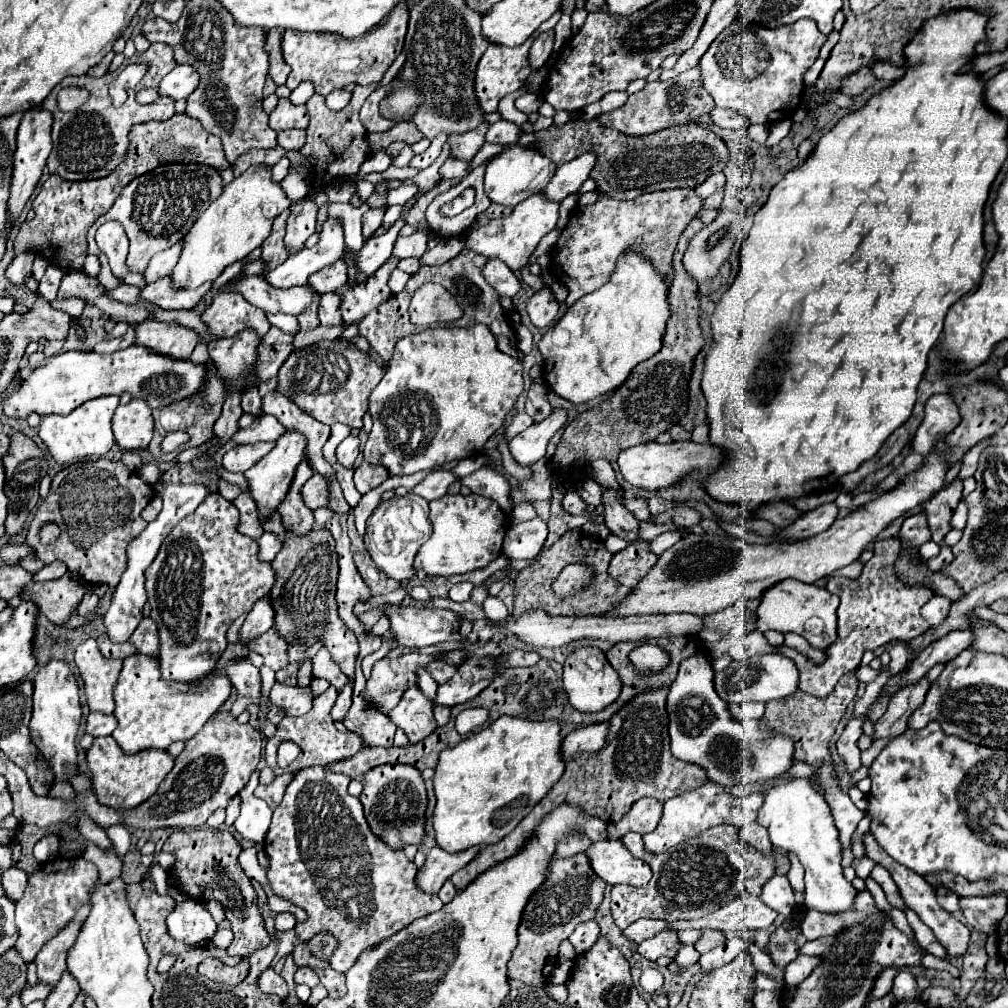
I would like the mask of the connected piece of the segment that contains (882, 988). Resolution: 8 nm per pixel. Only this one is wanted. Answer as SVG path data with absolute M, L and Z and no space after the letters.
M885 967L885 969L875 977L875 983L873 983L873 989L871 989L869 999L875 999L875 997L879 999L879 997L887 995L887 993L891 991L891 981L893 981L895 973L897 973L897 969L893 969L893 967Z

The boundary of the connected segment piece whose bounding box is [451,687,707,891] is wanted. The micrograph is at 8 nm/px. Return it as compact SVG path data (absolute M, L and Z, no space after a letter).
M669 687L665 689L651 689L645 693L639 693L625 709L619 709L611 717L611 731L607 735L607 743L597 753L575 753L567 759L567 767L563 777L553 785L553 789L547 793L547 797L541 799L539 805L513 829L501 843L487 845L479 851L479 855L467 863L463 869L459 869L455 875L451 875L453 885L461 891L465 885L473 881L479 873L489 869L491 865L511 857L517 853L517 849L523 845L523 841L533 833L539 819L549 813L553 807L557 807L561 801L569 801L575 805L581 805L589 815L601 817L603 821L619 821L631 805L641 797L655 797L657 801L667 801L675 795L681 795L689 789L699 787L707 781L705 769L701 765L693 765L689 761L681 761L673 757L669 747L669 717L665 711Z

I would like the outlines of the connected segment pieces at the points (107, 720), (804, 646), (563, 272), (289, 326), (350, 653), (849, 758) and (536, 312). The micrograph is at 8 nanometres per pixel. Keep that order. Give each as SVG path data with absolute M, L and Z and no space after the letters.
M89 713L85 731L95 737L105 737L105 735L111 735L115 727L117 727L117 717L105 715L105 713Z
M785 633L785 645L793 647L793 649L799 649L801 653L805 653L807 657L813 657L815 661L821 661L821 659L823 659L823 651L811 647L811 645L809 645L801 635L797 635L797 633Z
M693 189L655 191L631 201L617 201L599 195L595 203L579 207L579 211L575 209L551 253L551 275L567 287L567 305L573 305L593 289L599 289L609 279L615 259L635 245L651 257L661 275L667 275L677 241L699 209L701 199Z
M267 315L271 325L277 325L279 329L283 329L285 333L297 333L299 327L297 327L297 319L291 317L291 315Z
M311 529L305 537L297 537L295 533L285 533L283 549L273 559L275 569L275 585L271 589L271 599L275 607L275 629L287 643L305 643L313 645L319 639L325 639L325 647L329 649L333 661L341 667L341 671L353 681L355 661L359 653L359 645L353 633L345 629L343 621L337 615L335 601L335 583L337 583L337 553L335 541L327 529Z
M869 707L869 713L867 717L857 717L857 719L851 719L843 731L843 735L839 737L837 741L837 751L839 755L845 759L849 771L857 771L861 767L861 751L857 747L857 741L859 737L863 735L863 723L869 719L871 715L871 707Z
M549 287L537 291L529 301L527 301L527 313L531 317L531 323L539 329L543 327L553 327L555 321L559 319L559 301L555 299L553 291Z

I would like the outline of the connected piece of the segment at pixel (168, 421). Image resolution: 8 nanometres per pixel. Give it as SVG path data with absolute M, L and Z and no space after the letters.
M211 363L209 365L209 379L207 379L207 385L195 393L191 399L185 399L185 401L179 401L175 405L167 405L167 407L159 407L159 409L153 409L153 419L155 419L155 435L149 443L149 453L155 457L157 465L165 467L167 463L173 463L175 461L175 453L169 453L169 455L163 455L159 453L159 443L163 441L163 437L169 433L169 431L185 431L189 433L191 441L187 443L187 447L197 447L201 445L203 441L209 441L213 437L213 425L215 421L219 419L219 413L221 413L221 405L225 401L225 395L227 395L227 389L223 385L223 381L217 377L215 373L215 365Z

